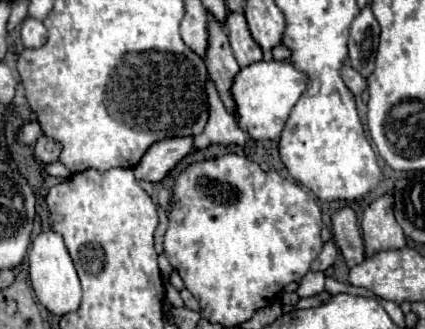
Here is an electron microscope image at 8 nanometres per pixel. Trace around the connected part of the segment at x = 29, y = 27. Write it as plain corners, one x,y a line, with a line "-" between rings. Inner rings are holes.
25,18
21,24
21,42
25,48
39,48
47,40
47,28
35,18

